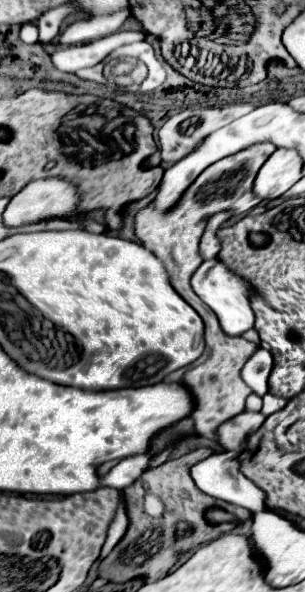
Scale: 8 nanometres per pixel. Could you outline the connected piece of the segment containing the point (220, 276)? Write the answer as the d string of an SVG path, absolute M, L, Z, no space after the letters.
M218 258L204 260L202 266L198 266L196 274L192 276L192 288L216 312L228 336L240 336L254 326L254 312L250 308L250 298L256 294L256 288L246 278L228 270L226 264L222 264Z

